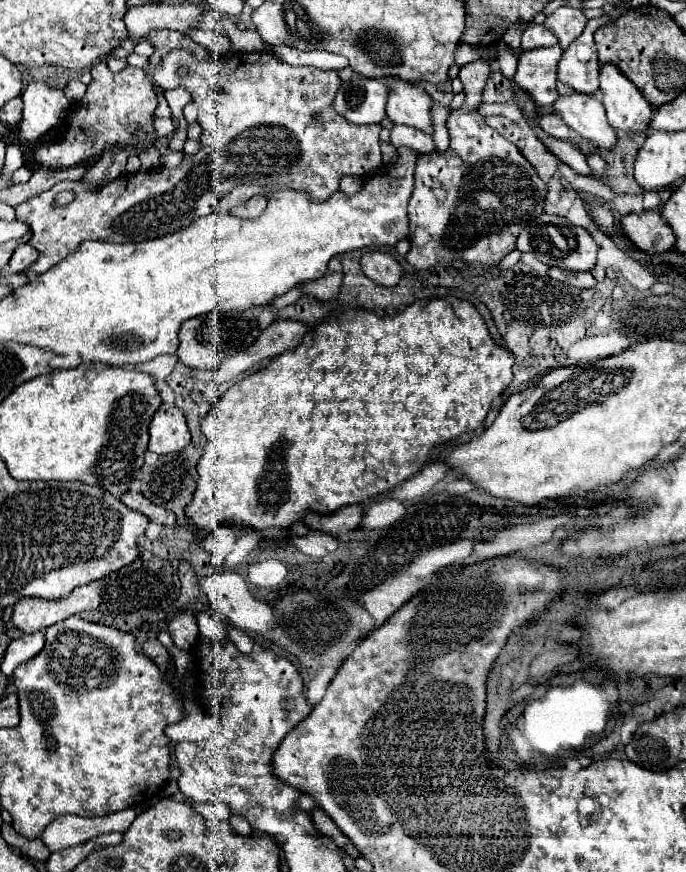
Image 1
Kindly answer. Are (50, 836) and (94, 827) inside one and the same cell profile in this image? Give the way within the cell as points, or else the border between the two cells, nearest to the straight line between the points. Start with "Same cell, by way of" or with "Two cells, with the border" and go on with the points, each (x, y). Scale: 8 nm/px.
Same cell, by way of (93, 829)

